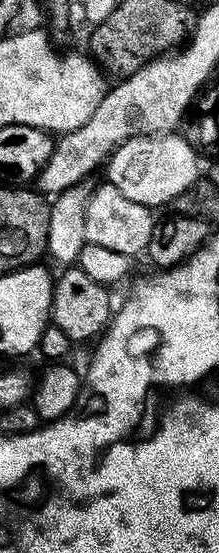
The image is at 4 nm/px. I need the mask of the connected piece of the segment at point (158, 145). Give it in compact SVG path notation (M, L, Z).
M158 134L155 136L131 136L114 150L104 165L107 183L115 186L119 194L139 202L150 210L160 204L172 205L177 195L183 194L202 175L203 164L197 161L198 149L192 148L181 134Z

